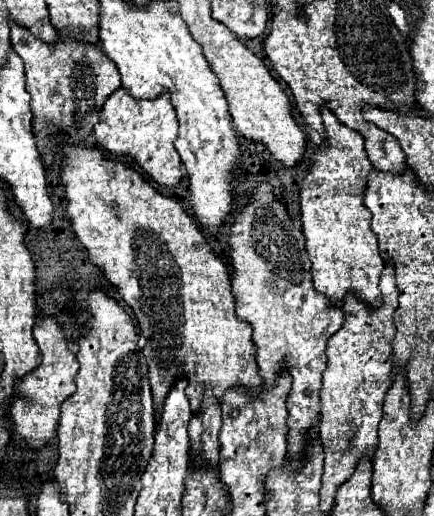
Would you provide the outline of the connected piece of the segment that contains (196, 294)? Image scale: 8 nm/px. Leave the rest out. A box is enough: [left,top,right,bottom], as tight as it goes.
[62,147,262,421]

